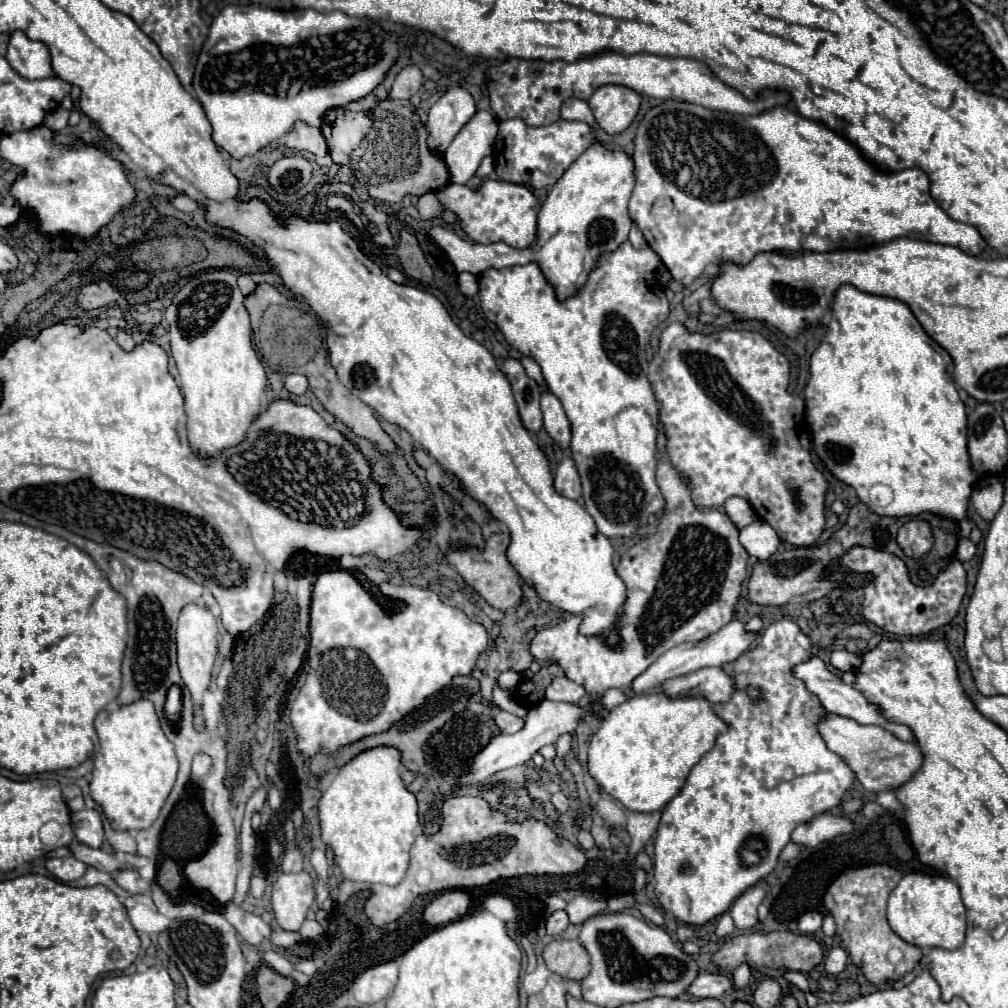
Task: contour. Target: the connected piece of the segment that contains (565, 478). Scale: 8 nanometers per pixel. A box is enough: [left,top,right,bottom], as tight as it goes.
[554,459,582,501]

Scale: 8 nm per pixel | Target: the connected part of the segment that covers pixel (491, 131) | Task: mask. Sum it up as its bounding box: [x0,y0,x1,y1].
[444,111,498,183]

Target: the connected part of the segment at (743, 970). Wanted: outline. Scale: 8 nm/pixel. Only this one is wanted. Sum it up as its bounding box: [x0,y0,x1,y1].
[732,965,750,987]

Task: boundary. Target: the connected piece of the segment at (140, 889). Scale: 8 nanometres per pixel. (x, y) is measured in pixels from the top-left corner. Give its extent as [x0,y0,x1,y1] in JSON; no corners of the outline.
[112,869,150,895]

